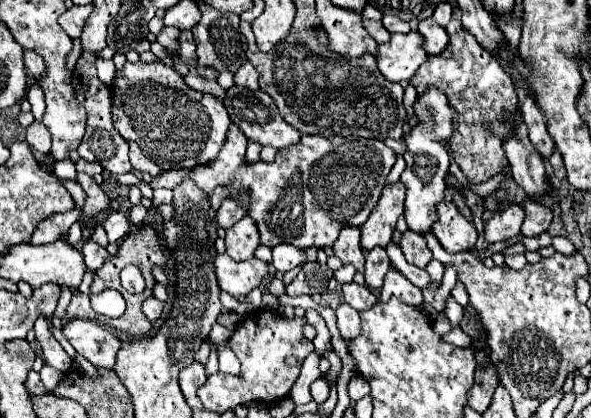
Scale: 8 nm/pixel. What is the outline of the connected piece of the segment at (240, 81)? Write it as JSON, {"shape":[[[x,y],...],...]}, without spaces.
{"shape":[[[244,61],[244,63],[240,65],[240,69],[238,69],[238,73],[234,75],[234,83],[236,83],[238,87],[258,89],[258,73],[256,73],[256,69],[254,69],[248,61]]]}

